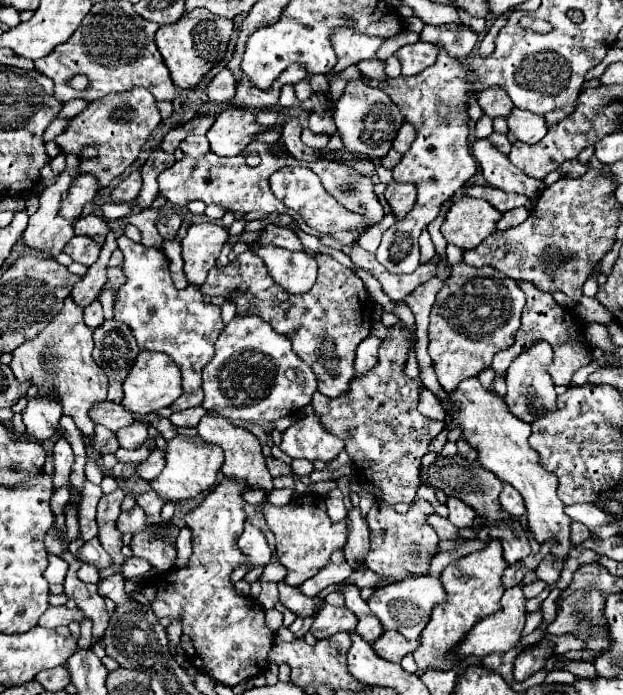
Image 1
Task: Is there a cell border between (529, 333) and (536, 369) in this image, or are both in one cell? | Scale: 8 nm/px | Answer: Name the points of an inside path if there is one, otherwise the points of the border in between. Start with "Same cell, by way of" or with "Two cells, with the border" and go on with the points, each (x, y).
Two cells, with the border (515, 360), (524, 350), (527, 350), (532, 344), (540, 340), (545, 340), (548, 344), (552, 345), (552, 348)

